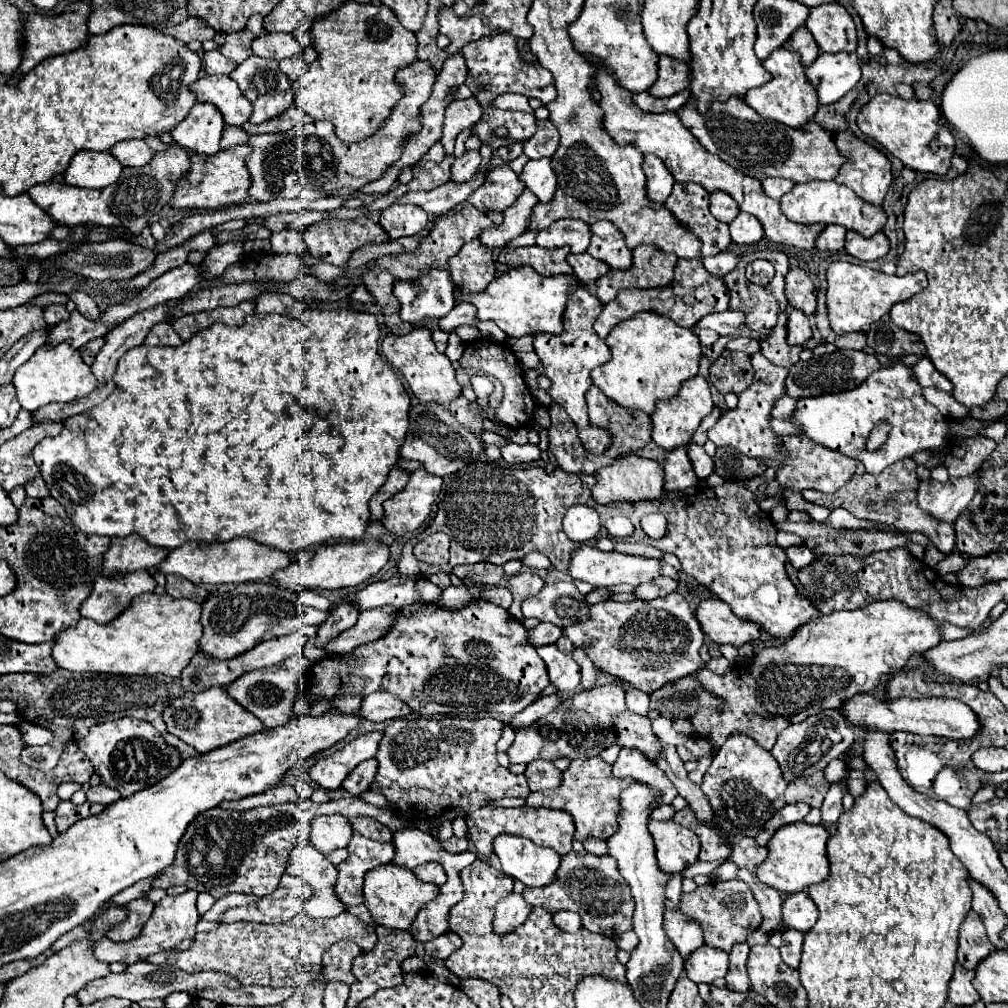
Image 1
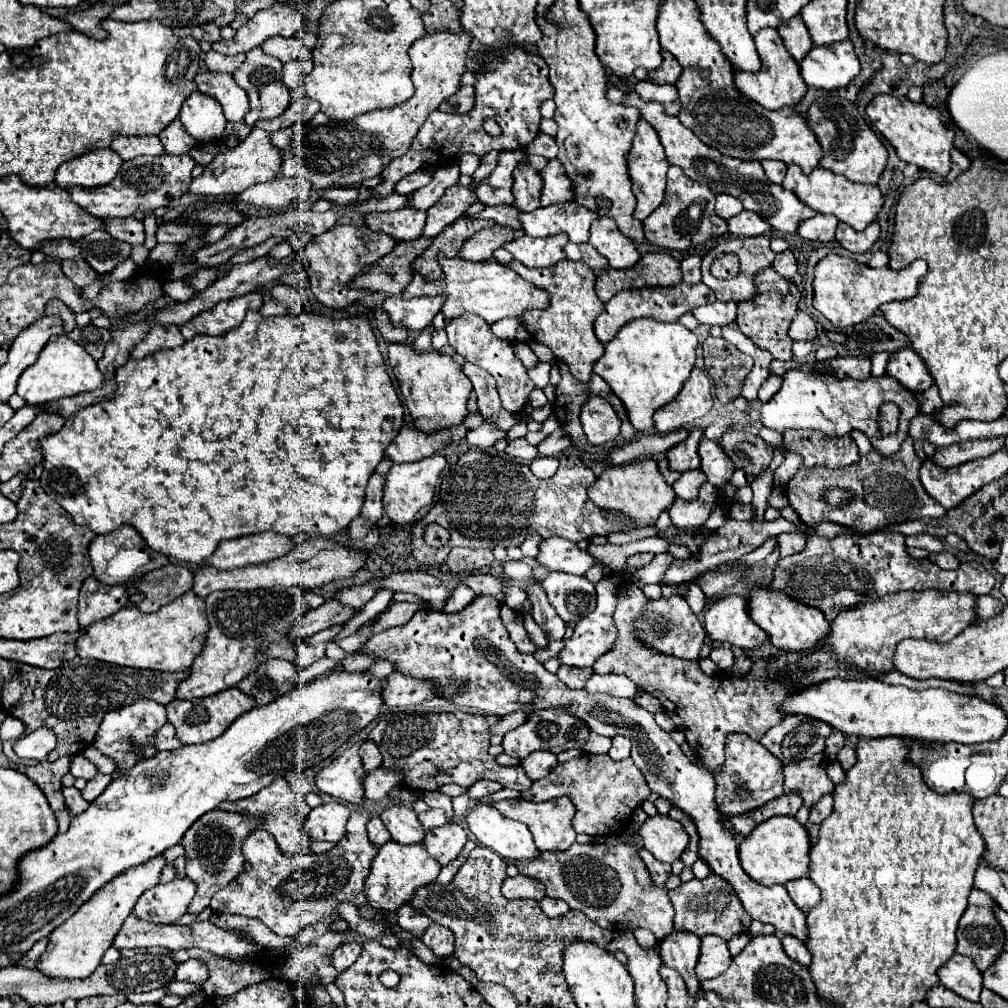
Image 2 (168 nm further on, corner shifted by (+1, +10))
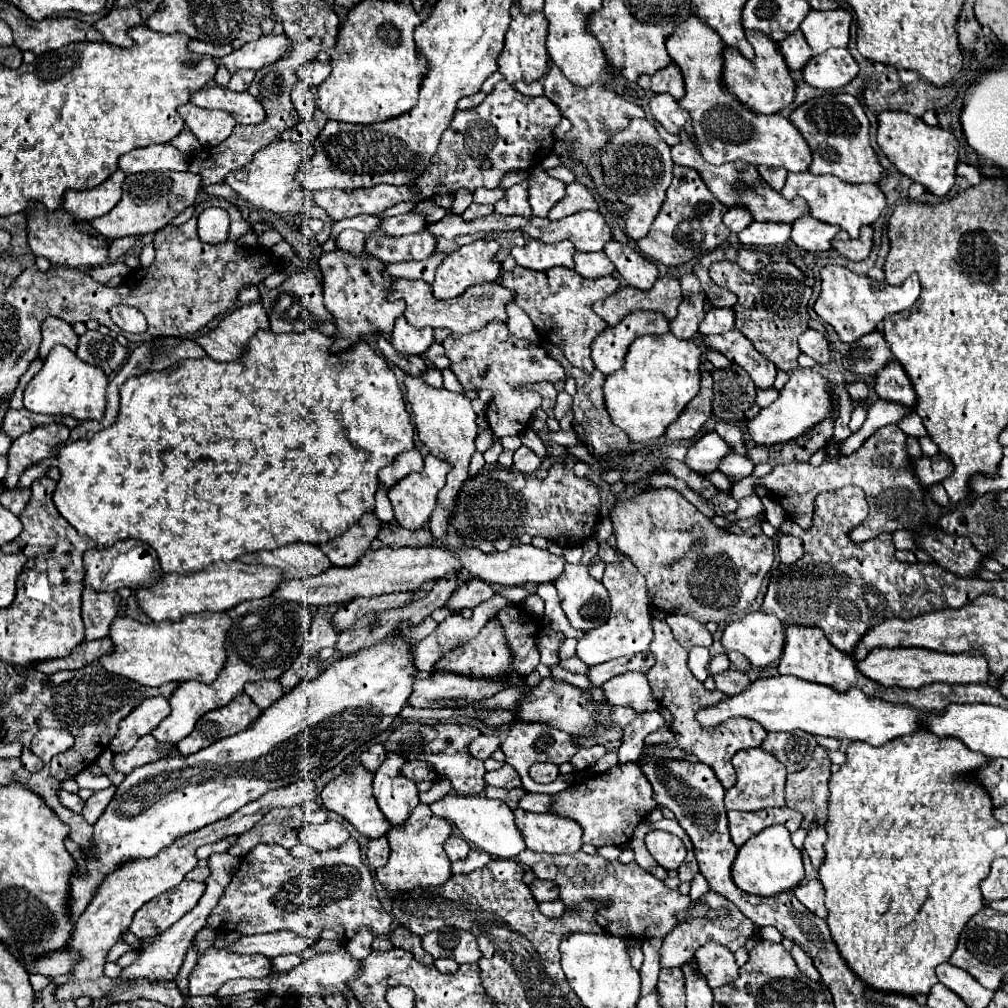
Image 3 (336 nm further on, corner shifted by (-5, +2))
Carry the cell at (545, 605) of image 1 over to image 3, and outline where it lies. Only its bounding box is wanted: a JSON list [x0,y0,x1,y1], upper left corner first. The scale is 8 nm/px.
[555,563,611,631]

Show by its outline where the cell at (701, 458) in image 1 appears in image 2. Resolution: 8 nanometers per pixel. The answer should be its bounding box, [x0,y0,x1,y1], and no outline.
[699,437,735,487]

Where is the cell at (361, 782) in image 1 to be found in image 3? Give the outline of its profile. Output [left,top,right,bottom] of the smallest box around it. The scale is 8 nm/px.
[359,743,385,771]

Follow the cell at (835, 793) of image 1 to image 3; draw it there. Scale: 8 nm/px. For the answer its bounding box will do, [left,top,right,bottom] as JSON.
[805,827,827,869]

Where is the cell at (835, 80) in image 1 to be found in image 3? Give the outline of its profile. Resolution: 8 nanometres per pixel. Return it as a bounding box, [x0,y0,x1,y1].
[803,49,859,89]

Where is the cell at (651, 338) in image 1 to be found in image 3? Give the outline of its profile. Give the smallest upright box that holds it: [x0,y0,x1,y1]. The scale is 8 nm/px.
[605,333,701,443]

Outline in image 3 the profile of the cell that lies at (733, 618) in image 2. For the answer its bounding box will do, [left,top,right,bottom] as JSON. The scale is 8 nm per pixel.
[721,611,785,667]

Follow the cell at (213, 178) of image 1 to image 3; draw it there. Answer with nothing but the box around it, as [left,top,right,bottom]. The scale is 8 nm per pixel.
[225,141,331,223]

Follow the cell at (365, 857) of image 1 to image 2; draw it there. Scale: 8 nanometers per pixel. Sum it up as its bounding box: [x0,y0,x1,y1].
[211,811,379,937]

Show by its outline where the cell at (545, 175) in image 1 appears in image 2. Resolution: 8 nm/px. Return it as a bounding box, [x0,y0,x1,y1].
[539,159,573,205]

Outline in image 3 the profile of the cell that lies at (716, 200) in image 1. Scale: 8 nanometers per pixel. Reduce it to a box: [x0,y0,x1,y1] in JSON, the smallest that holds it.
[723,207,753,233]

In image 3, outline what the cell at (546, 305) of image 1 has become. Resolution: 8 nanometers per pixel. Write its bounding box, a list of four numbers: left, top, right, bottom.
[387,279,513,333]

